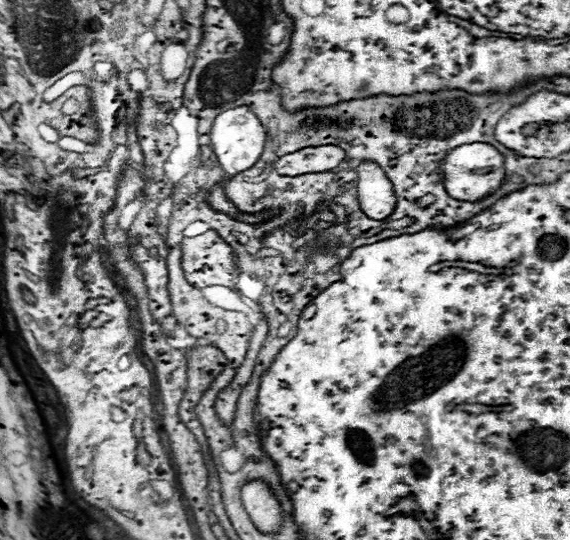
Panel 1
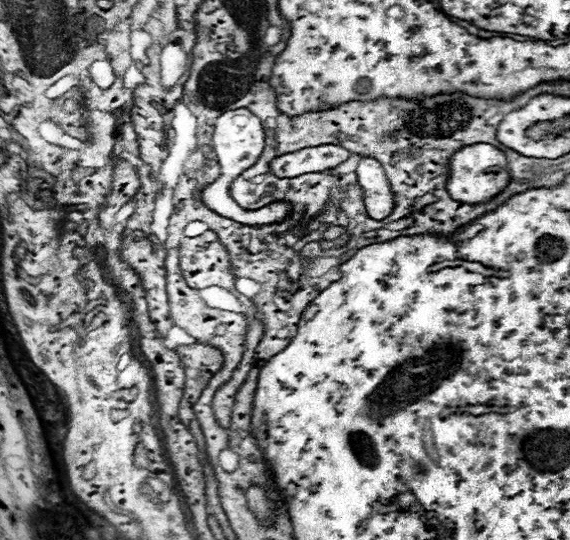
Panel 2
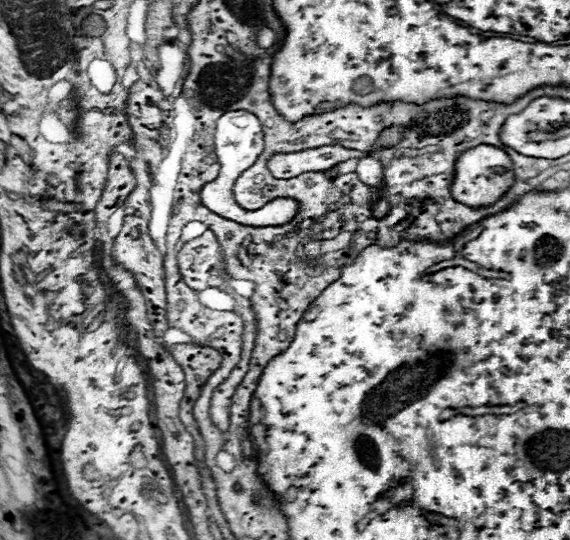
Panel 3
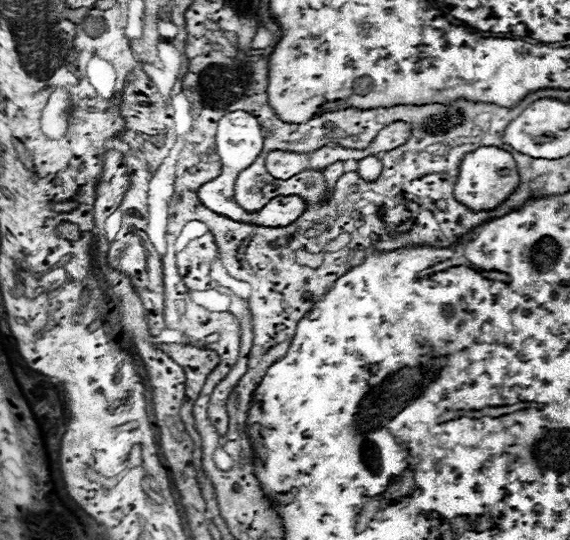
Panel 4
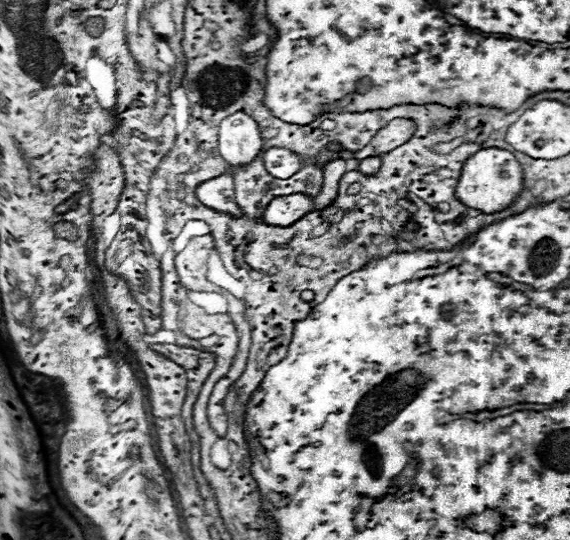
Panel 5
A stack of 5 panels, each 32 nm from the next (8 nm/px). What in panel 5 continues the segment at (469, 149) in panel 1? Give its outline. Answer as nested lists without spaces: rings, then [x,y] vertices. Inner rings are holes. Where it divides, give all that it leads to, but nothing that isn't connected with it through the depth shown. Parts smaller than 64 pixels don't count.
[[[480,148],[462,166],[456,186],[456,198],[468,208],[476,208],[480,212],[498,212],[504,206],[508,206],[520,190],[522,190],[522,168],[516,162],[516,158],[508,150]]]

